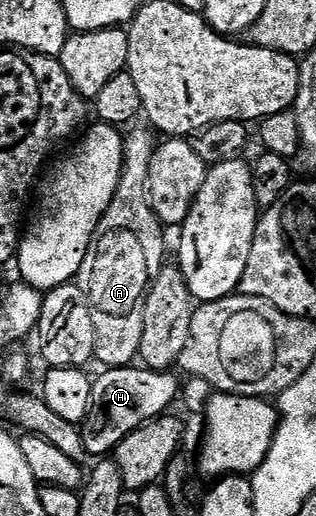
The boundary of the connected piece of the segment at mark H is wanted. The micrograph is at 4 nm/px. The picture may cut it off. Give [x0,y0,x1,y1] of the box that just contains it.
[79,367,179,459]

